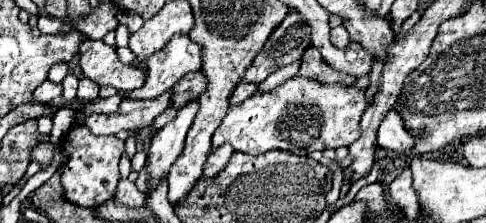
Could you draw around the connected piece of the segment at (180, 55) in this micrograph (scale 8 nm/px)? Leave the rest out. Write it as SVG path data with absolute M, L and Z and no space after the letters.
M174 36L160 52L142 62L146 82L142 88L124 92L128 100L152 100L172 88L184 74L202 68L200 46L188 36Z

